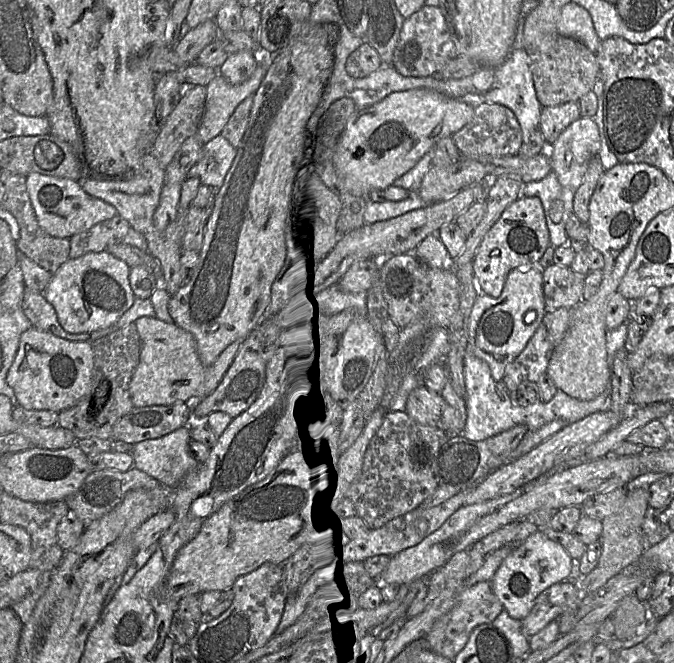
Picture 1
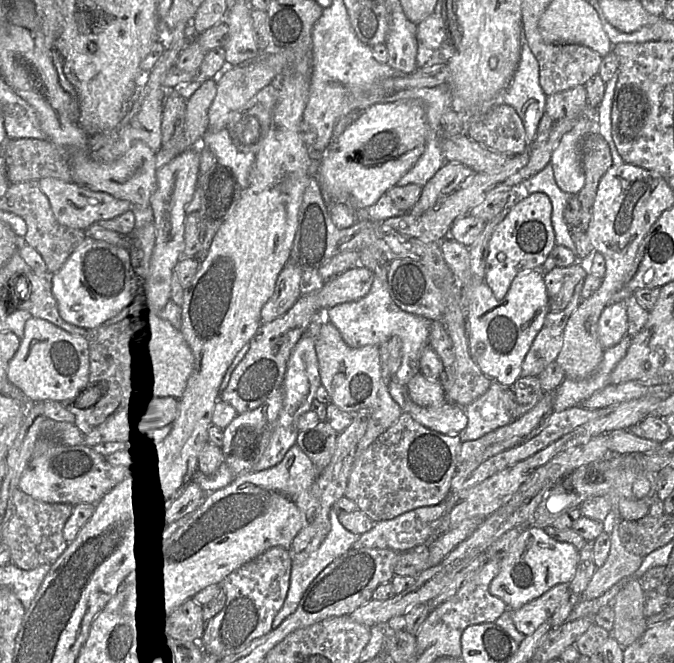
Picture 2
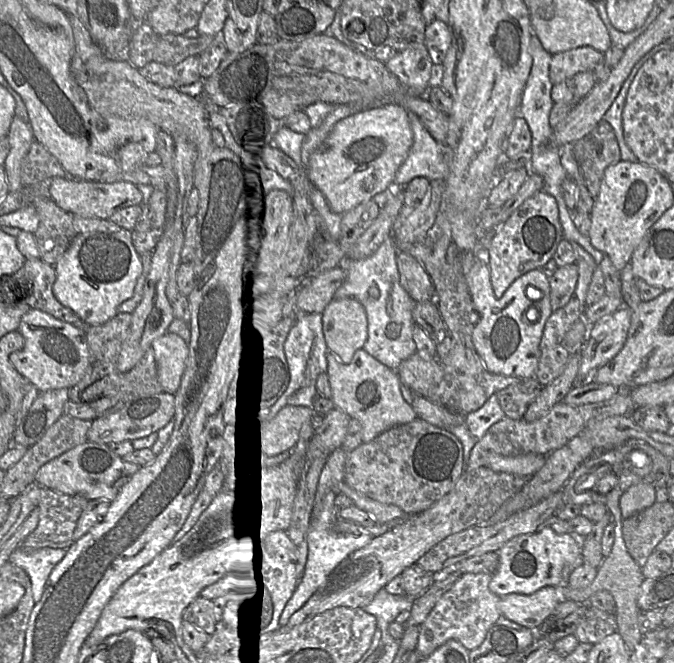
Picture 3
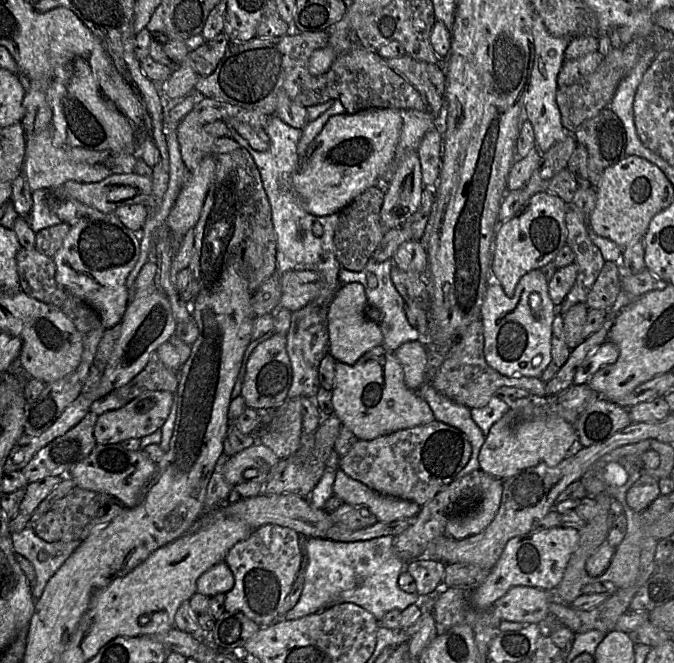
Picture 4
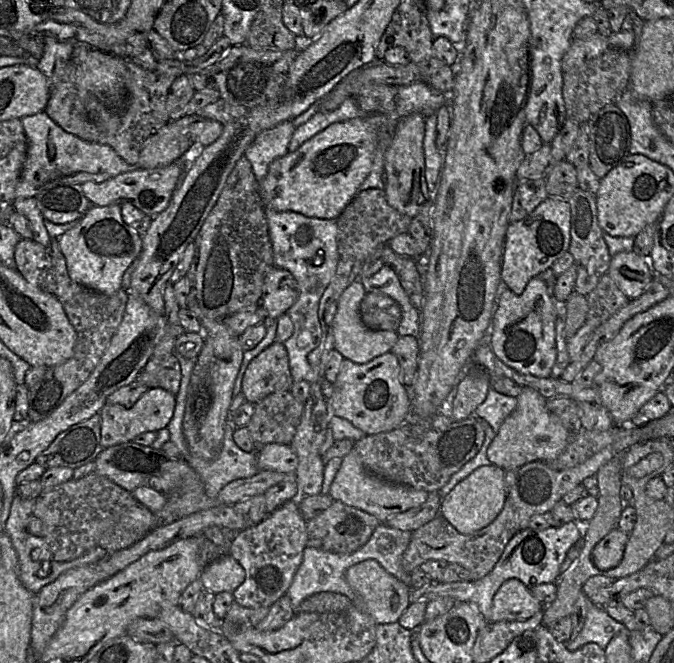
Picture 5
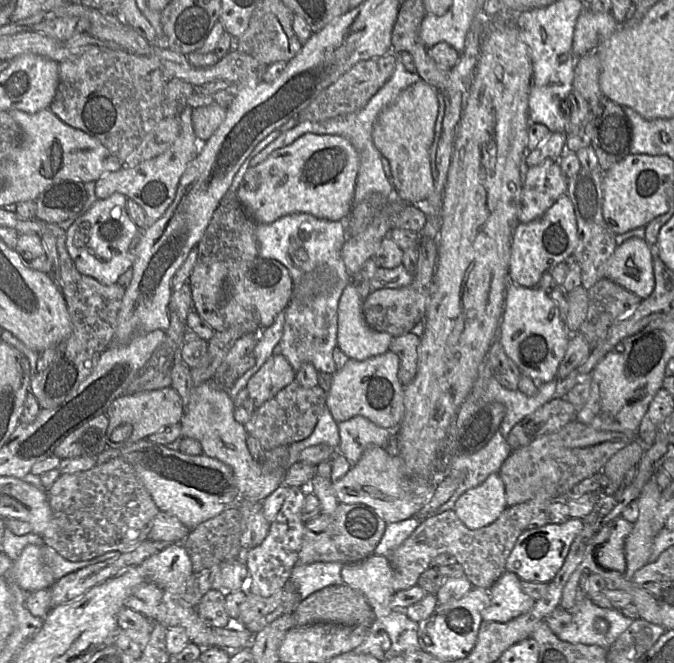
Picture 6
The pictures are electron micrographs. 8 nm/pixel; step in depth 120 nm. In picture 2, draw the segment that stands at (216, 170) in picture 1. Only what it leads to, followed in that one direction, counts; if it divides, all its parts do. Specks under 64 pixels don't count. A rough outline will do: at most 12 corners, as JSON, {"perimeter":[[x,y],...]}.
{"perimeter":[[227,128],[207,130],[200,148],[248,185],[255,154],[239,151]]}

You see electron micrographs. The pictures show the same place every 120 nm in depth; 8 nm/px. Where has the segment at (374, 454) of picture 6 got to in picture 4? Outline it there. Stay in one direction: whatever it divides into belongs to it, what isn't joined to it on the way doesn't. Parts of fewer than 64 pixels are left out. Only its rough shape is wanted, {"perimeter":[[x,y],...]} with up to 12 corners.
{"perimeter":[[340,469],[333,494],[384,523],[414,517],[413,501],[378,493]]}

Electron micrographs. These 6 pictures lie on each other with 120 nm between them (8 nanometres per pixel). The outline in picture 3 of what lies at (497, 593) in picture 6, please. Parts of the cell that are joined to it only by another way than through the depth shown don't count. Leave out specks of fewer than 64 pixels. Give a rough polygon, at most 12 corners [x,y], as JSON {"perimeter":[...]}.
{"perimeter":[[559,587],[499,596],[507,619],[536,631],[562,601]]}

